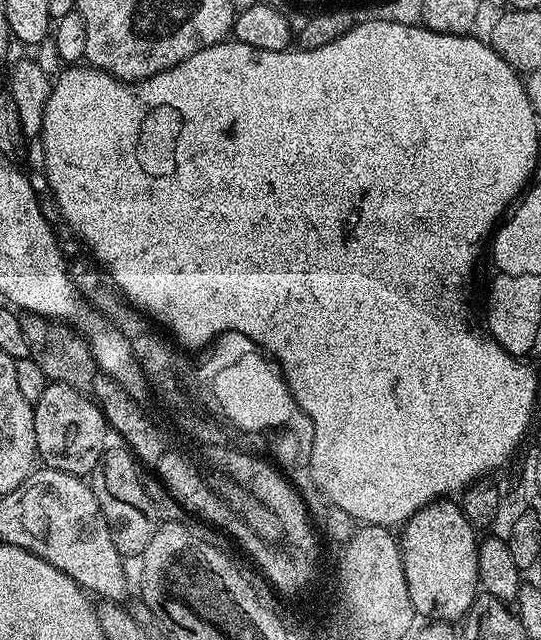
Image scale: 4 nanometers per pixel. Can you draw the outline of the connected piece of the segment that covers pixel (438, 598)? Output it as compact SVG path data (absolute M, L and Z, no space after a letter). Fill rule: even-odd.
M443 498L435 500L434 503L429 504L421 508L414 517L407 520L405 524L401 525L400 528L400 543L402 545L402 561L404 562L404 576L408 582L408 594L412 598L412 606L414 607L415 613L419 617L427 616L427 621L445 621L445 622L457 622L461 621L465 617L466 613L469 612L470 607L474 604L474 599L480 595L480 585L478 579L478 546L479 537L476 536L476 529L470 520L463 514L461 507L453 499Z

